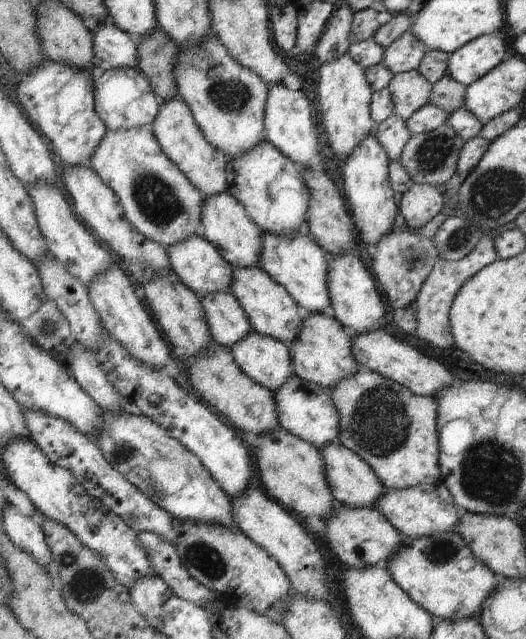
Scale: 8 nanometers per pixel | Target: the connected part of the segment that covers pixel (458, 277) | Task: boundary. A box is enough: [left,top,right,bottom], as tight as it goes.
[414,235,499,348]

